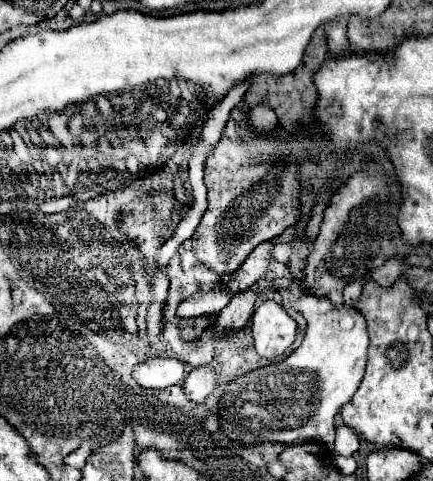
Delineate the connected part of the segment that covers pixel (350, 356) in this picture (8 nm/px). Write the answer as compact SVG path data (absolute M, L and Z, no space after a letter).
M303 294L293 302L307 322L301 346L283 362L251 370L225 386L221 428L235 442L319 442L333 450L335 414L357 392L367 362L367 322L351 306L335 308L327 298Z

